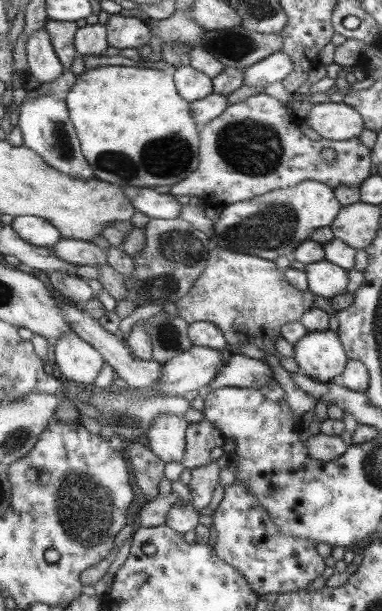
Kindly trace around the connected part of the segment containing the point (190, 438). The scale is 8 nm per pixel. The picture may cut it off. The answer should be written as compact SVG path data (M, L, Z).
M208 420L190 422L185 430L185 455L181 461L184 469L208 465L211 462L210 449L228 447L227 441Z

